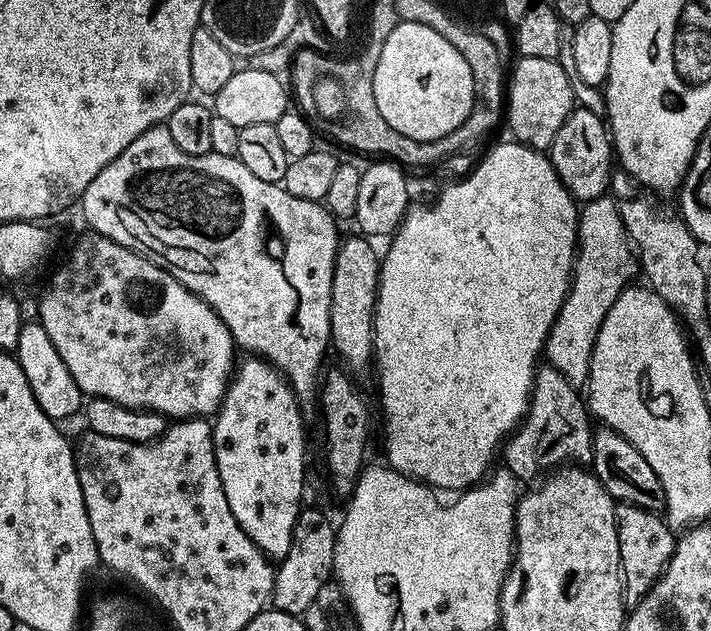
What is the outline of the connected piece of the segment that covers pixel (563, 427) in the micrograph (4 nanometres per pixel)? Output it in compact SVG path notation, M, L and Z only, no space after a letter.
M537 367L528 413L524 415L519 428L502 445L503 467L509 468L517 481L524 482L535 481L541 474L551 473L557 468L591 465L593 435L594 424L586 400L577 387L554 367Z

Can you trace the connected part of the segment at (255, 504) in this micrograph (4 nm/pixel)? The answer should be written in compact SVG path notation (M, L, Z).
M263 358L244 359L248 360L242 361L243 359L241 359L235 365L228 389L222 398L220 409L216 411L212 424L212 441L216 447L216 465L218 466L218 474L222 478L222 490L226 490L226 502L230 502L230 510L234 514L238 526L242 526L242 530L246 530L248 537L263 550L265 556L279 562L290 550L292 531L302 509L300 499L304 496L304 416L300 413L302 404L301 401L296 399L292 387L284 379L284 375L277 368L272 367L267 360Z

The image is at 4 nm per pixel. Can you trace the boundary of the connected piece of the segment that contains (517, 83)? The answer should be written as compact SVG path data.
M520 56L506 80L506 124L512 131L513 141L537 150L551 149L554 134L562 127L562 122L572 113L574 97L568 68L560 65L559 59L530 58Z

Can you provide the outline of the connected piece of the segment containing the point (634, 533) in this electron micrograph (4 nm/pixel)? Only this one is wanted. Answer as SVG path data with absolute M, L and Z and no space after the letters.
M617 503L616 529L620 576L624 580L624 602L625 605L633 606L652 589L656 579L664 572L676 549L677 537L661 513L651 512L633 504Z

